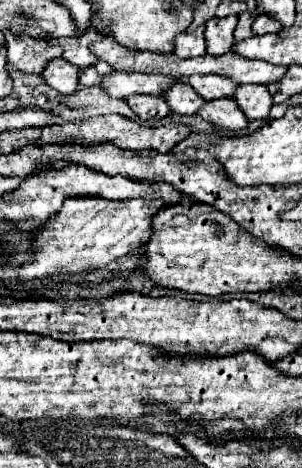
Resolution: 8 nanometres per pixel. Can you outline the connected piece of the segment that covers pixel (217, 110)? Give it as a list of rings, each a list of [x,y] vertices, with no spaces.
[[[231,98],[207,102],[199,110],[199,116],[227,134],[237,134],[247,130],[247,122],[249,122],[247,116],[243,116],[243,110]]]

